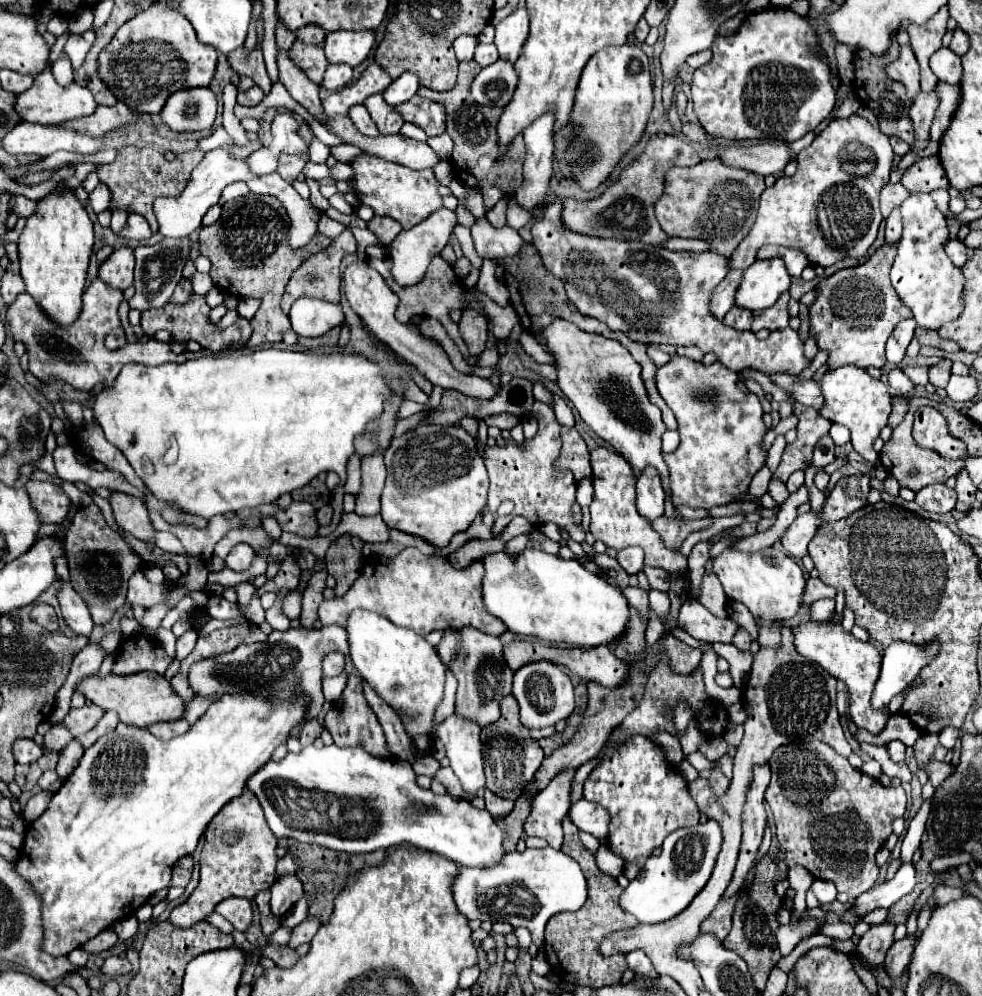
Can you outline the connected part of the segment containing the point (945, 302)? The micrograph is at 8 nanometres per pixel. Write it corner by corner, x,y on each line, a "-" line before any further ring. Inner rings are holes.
910,194
900,204
902,214
902,238
898,242
898,254
890,272
892,286
900,300
912,310
914,320
922,328
938,330
946,322
952,322
962,312
964,276
944,252
944,240
948,238
948,226
944,214
936,208
930,194

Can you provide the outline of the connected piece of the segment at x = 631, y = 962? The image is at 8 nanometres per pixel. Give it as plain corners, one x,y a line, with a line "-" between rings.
634,950
626,954
626,964
628,964
628,970
632,970
638,976
654,976
654,966
642,950

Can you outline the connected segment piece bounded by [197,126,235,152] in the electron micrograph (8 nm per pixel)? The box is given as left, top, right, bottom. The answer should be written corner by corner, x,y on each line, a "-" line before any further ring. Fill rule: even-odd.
220,126
216,128
215,131
210,136
200,140
197,147
203,152
208,152
210,150
228,144
232,146
235,145
230,135
222,126

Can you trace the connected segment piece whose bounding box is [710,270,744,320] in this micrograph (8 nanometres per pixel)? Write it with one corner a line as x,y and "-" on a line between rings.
730,270
728,276
714,290
712,300
710,300
710,310
718,320
722,320
726,312
734,306
734,294
738,290
738,282
742,280
742,274
744,270

